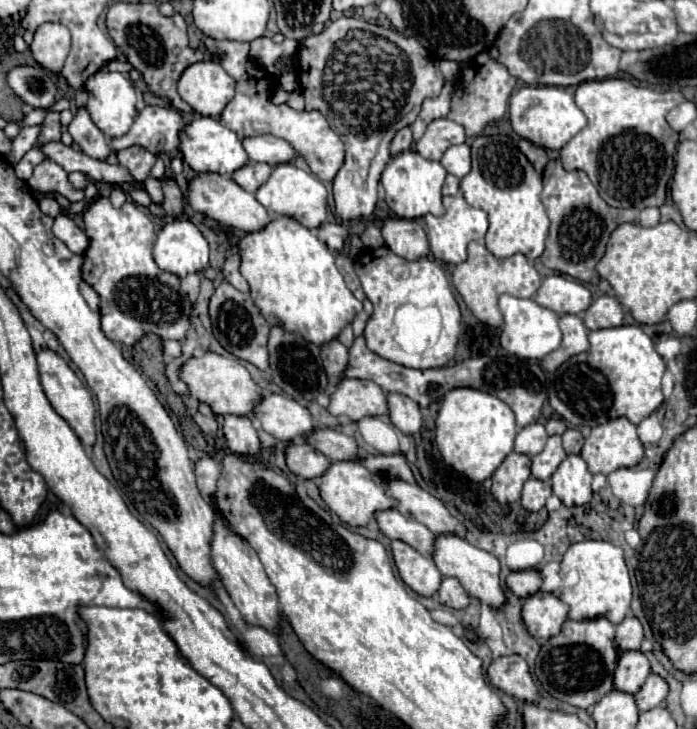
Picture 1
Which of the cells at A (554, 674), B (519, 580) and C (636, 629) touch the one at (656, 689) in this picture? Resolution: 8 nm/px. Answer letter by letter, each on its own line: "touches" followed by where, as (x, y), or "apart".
A: apart
B: apart
C: apart

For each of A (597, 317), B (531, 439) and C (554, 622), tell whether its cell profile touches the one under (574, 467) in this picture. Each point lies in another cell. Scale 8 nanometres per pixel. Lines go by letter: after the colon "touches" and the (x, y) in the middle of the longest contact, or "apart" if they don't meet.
A: apart
B: apart
C: apart

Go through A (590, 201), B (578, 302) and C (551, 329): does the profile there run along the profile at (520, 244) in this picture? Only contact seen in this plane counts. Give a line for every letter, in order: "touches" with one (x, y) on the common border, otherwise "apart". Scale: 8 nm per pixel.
A: touches (548, 228)
B: apart
C: apart

